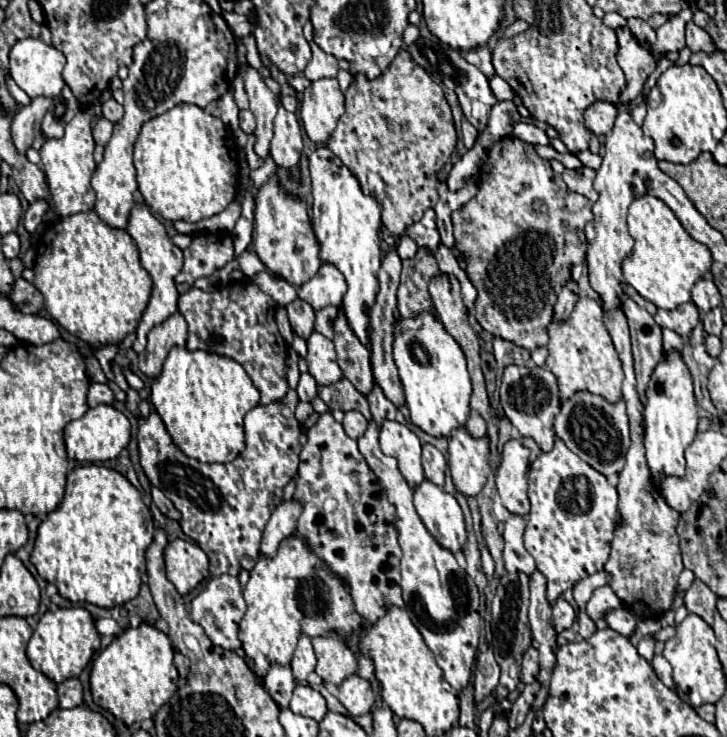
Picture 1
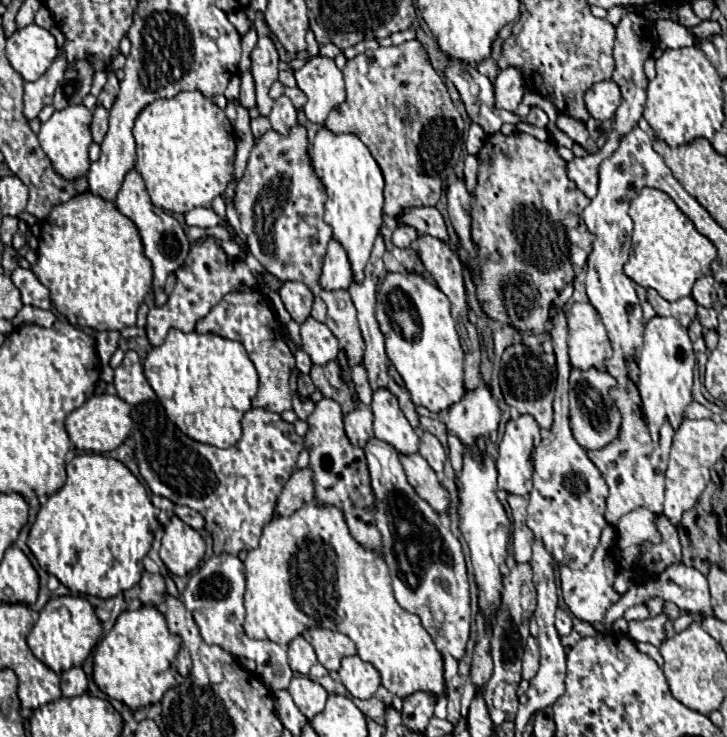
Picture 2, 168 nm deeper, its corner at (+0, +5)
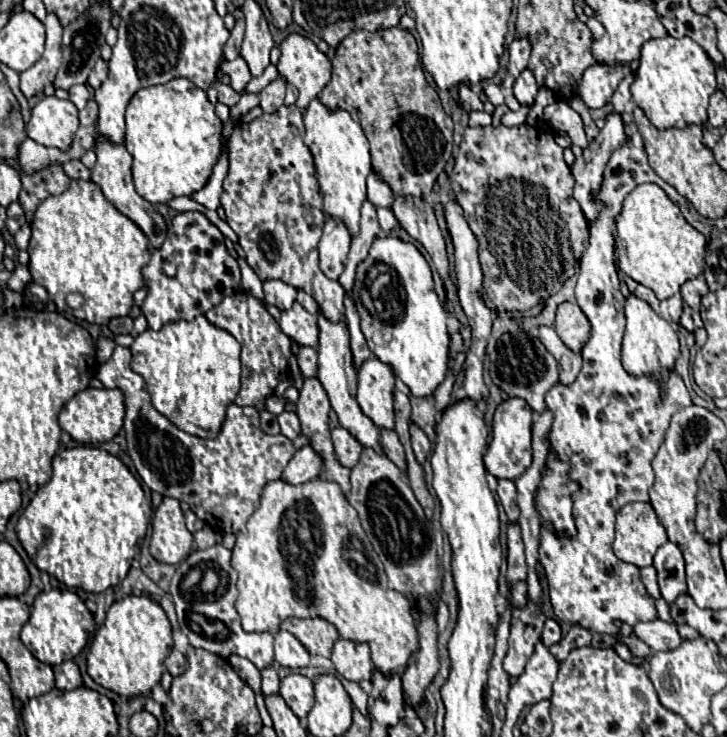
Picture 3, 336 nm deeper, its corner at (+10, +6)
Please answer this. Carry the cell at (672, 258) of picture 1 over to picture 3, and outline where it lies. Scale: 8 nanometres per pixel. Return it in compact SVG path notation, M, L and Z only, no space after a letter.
M654 183L636 185L624 199L622 211L616 217L616 253L618 267L636 283L650 287L658 299L668 299L680 287L704 271L706 237L696 231L680 213L678 205Z

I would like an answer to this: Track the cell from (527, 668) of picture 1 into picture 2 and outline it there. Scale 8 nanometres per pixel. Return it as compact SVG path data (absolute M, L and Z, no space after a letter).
M528 638L526 650L524 650L524 658L522 658L522 678L524 680L532 680L534 674L538 672L538 660L540 660L540 652L538 652L538 642L536 638Z

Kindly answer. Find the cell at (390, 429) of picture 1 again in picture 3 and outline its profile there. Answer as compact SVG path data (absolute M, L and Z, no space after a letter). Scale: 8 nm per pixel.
M370 357L358 369L358 405L376 427L394 429L394 371Z

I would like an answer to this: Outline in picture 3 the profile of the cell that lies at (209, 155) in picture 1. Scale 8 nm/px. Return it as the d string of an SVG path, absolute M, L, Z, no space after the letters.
M172 79L164 85L156 87L144 87L134 93L125 112L125 139L124 145L133 157L132 177L136 191L150 201L166 203L172 197L178 195L192 195L194 191L200 191L208 177L212 175L212 167L218 161L220 155L220 129L222 121L214 113L214 105L208 101L208 95L204 89L198 89L190 79Z

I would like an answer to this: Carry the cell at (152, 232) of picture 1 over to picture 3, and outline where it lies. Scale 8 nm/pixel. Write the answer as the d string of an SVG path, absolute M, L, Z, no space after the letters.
M96 131L96 165L92 169L92 181L98 183L102 187L102 193L106 195L106 199L110 203L114 203L114 207L124 213L128 219L132 219L150 239L150 247L158 249L162 245L162 241L166 239L168 233L168 225L164 221L164 217L152 209L152 203L148 203L146 199L142 199L132 183L132 155L126 151L126 147L122 143L112 143L108 139L104 139L98 131Z

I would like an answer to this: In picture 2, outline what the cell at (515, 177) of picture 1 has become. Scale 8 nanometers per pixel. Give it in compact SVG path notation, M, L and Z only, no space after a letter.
M502 132L498 134L492 134L492 136L486 136L484 140L486 144L482 146L482 150L478 152L478 186L472 194L472 210L470 210L470 218L472 218L472 240L474 244L478 244L478 264L468 264L466 262L466 268L470 270L470 276L472 276L472 282L476 286L476 296L478 296L478 302L484 310L484 314L500 324L506 324L506 326L512 326L524 334L542 334L546 330L546 324L550 322L550 306L552 302L558 298L558 294L562 292L562 288L574 280L574 276L584 268L586 264L586 258L590 254L590 248L592 248L592 240L594 236L588 232L584 220L580 218L582 210L590 204L590 198L586 198L572 180L568 180L566 176L566 162L558 156L556 152L556 144L552 142L540 142L536 140L534 136L530 134L524 134L524 132L516 132L512 136L504 136Z

